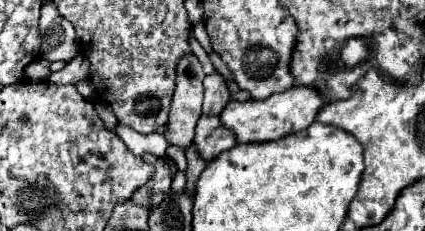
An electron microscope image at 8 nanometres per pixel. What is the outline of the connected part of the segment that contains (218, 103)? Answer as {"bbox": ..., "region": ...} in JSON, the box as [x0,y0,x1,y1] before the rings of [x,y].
{"bbox":[203,72,229,116],"region":[[[213,72],[213,74],[209,74],[209,76],[203,78],[203,86],[205,86],[203,114],[219,116],[221,110],[229,102],[229,90],[227,90],[227,84],[225,84],[223,76],[217,74],[217,72]]]}

